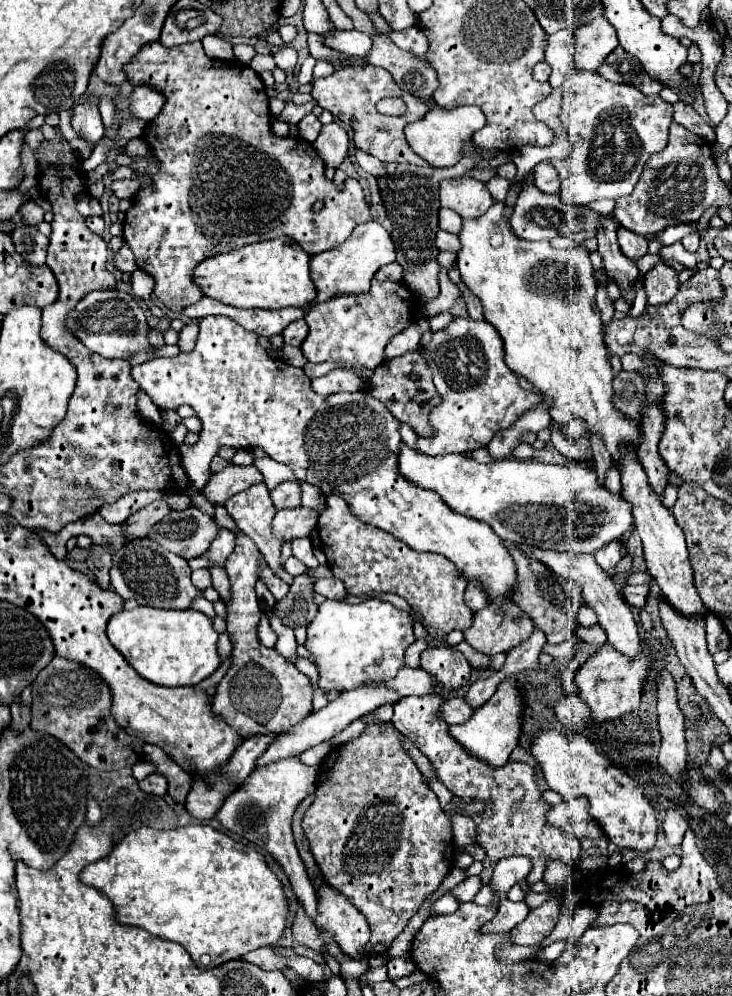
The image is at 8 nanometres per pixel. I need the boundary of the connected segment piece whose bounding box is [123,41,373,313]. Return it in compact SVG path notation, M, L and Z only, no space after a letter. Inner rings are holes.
M153 41L151 45L145 45L135 57L133 61L127 63L127 81L131 81L135 87L137 85L149 85L153 87L155 91L159 91L163 97L165 97L165 107L161 109L161 113L149 121L149 125L145 127L143 131L143 137L145 137L145 143L149 145L149 151L153 155L155 161L151 161L151 157L133 157L133 163L129 165L133 171L135 171L135 177L141 175L141 177L147 177L149 183L145 187L141 187L137 191L137 199L133 197L133 205L127 209L125 213L125 221L123 221L123 239L127 241L127 245L131 247L131 251L135 253L135 259L137 259L137 267L147 271L153 279L155 279L155 289L153 293L157 295L157 299L167 307L171 309L173 313L181 313L187 305L193 305L195 301L199 301L203 297L201 289L193 283L193 275L191 271L205 259L209 259L211 255L217 255L217 253L227 253L227 251L233 251L233 249L239 249L239 247L245 247L245 245L251 245L251 243L259 243L259 241L269 241L269 239L275 239L275 237L289 237L293 239L297 245L301 245L301 249L307 253L307 255L317 255L317 253L323 253L327 249L333 249L337 245L341 245L349 235L351 231L355 229L355 225L359 223L365 223L365 221L373 221L373 215L371 215L371 207L365 203L365 193L361 191L361 185L359 181L355 179L347 179L345 181L345 187L343 191L337 191L333 181L327 181L325 179L325 167L323 167L323 159L315 153L313 145L307 143L305 139L301 137L275 137L271 133L271 115L269 115L269 97L265 93L265 85L259 77L259 73L255 73L251 67L245 67L241 63L229 63L229 61L217 61L217 59L209 59L203 51L203 45L201 41L193 41L193 43L187 43L187 45L179 45L179 47L167 48L163 47L159 41ZM315 201L323 201L323 209L321 211L313 211L313 205Z

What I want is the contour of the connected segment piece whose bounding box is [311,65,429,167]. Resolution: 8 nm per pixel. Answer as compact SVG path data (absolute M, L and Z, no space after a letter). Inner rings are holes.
M339 67L333 75L325 77L325 79L313 79L313 91L311 91L313 99L329 113L333 113L335 117L339 117L345 125L349 125L351 129L357 129L353 141L355 147L361 151L371 153L373 157L377 157L379 161L397 161L397 163L413 163L413 165L421 165L427 167L427 161L423 161L419 155L415 155L415 151L409 147L409 143L405 141L403 129L407 123L411 121L419 121L425 117L425 113L429 111L429 107L413 97L411 93L399 89L391 77L391 73L387 73L381 67L363 67L363 69L351 69L351 67ZM383 97L401 97L407 103L407 113L401 117L387 117L381 115L375 105L379 99Z

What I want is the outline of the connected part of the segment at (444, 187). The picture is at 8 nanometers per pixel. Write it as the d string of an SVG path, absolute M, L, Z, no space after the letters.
M463 175L457 181L449 179L441 181L439 195L441 195L441 207L455 211L463 219L481 217L493 205L487 187L481 181L471 179L469 175Z

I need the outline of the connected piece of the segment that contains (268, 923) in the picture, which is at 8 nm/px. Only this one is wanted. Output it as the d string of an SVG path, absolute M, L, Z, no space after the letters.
M187 825L171 831L141 827L131 831L115 843L115 849L107 857L83 867L79 881L99 887L99 891L109 897L115 919L121 925L141 927L161 939L183 945L199 969L213 969L259 947L275 945L289 917L283 885L267 867L263 855L209 825Z

